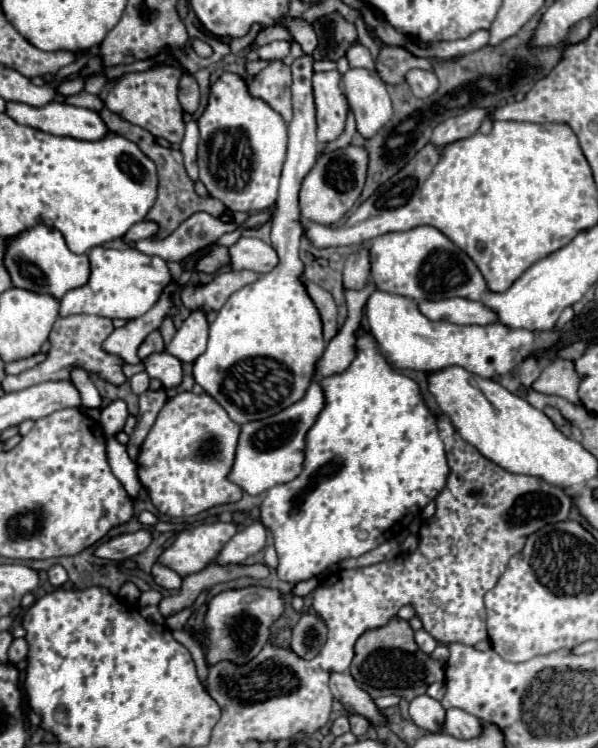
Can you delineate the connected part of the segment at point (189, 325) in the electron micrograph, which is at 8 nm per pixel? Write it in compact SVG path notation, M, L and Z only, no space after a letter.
M197 308L181 324L175 338L171 340L171 344L165 350L169 354L177 356L181 362L195 362L205 350L207 330L209 330L207 314L201 308Z

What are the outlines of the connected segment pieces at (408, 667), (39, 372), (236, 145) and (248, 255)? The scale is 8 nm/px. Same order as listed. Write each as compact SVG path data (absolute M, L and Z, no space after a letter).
M393 618L389 624L367 630L355 646L355 658L349 668L357 682L367 682L375 688L415 688L429 686L433 682L443 682L445 664L423 654L413 638L413 628L401 618Z
M77 314L77 316L67 316L67 318L57 318L53 330L51 330L51 348L47 352L47 360L41 362L39 366L25 370L17 376L5 376L3 378L3 392L17 392L23 388L29 388L33 384L39 382L47 382L47 380L69 380L69 372L77 366L85 368L87 372L95 372L101 378L109 380L111 384L123 384L125 376L121 372L121 358L105 354L101 350L101 342L113 332L113 324L109 318L101 318L101 316L89 316L89 314Z
M225 72L213 84L209 92L207 106L197 120L199 124L199 180L205 184L209 196L221 200L231 212L253 212L267 210L277 200L281 166L287 152L287 124L265 100L253 98L249 92L249 84L239 74Z
M239 238L235 246L229 248L233 270L253 270L257 274L267 274L279 264L279 256L273 246L259 238Z

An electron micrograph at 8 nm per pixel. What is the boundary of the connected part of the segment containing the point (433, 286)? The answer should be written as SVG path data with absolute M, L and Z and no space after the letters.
M417 226L405 232L377 236L373 238L369 252L371 278L377 290L413 300L443 300L457 296L467 300L481 300L487 292L487 284L473 260L433 226Z

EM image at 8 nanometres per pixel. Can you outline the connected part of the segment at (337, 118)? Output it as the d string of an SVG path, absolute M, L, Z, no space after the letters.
M337 70L331 72L315 72L313 74L313 96L315 96L315 108L317 108L317 140L321 144L333 142L343 134L345 118L347 118L347 100L339 88L341 74Z

